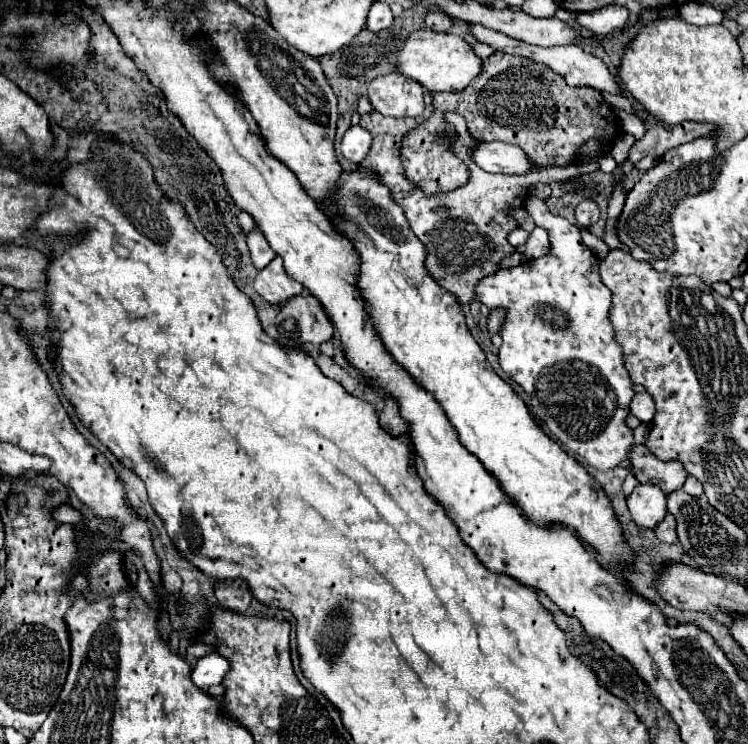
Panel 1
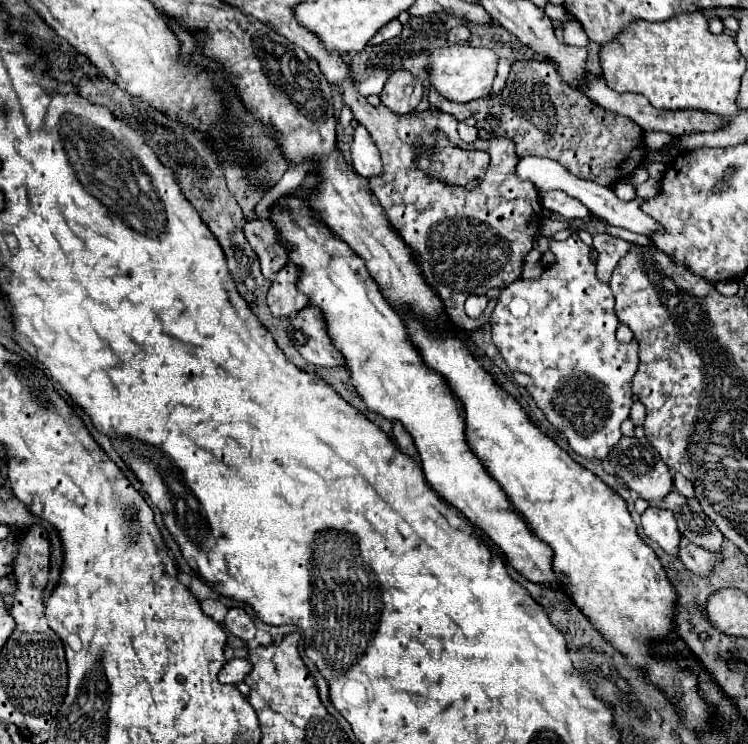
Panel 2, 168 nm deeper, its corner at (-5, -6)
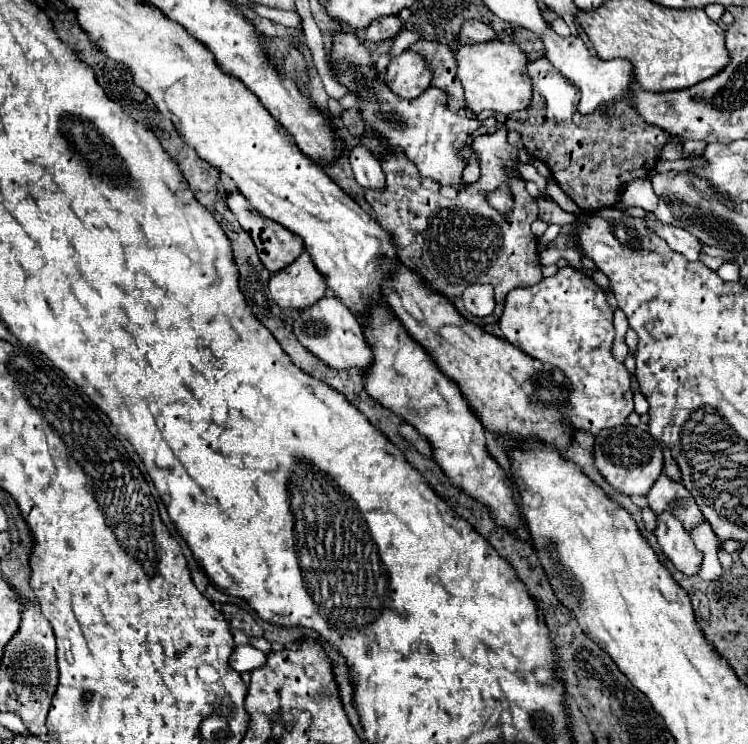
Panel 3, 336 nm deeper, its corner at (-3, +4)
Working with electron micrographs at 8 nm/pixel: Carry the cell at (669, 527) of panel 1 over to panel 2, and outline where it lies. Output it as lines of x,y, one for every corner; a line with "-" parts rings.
681,538
679,542
679,560
693,572
697,574
709,574
711,568
723,560
723,556
715,556
715,554
709,554
707,550
691,544
687,538

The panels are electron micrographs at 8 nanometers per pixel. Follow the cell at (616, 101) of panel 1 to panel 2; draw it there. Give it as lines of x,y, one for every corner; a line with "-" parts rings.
645,132
645,144
649,146
649,148
653,148
653,150
659,150
663,144
667,144
667,142
671,142
673,140
673,136
669,136
669,134
663,134
663,132

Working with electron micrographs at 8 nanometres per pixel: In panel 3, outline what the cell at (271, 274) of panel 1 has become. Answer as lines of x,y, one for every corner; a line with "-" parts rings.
303,252
293,264
271,276
269,290
281,308
303,310
325,296
327,286
325,278
315,270
311,256

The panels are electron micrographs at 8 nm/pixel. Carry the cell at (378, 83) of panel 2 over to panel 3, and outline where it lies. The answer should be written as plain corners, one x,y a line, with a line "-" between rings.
403,30
397,38
395,38
395,42
393,42
393,50
389,52
391,56
397,56
397,54
401,54
403,50
407,50
415,40
419,40
421,38
421,34
419,32
415,32
415,30

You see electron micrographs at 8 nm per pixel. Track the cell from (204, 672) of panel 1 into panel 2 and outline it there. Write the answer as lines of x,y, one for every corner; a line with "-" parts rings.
237,658
229,660
219,672
219,682
237,686
239,682
243,682
243,678
247,676
249,670
251,670
251,664
247,660
237,660

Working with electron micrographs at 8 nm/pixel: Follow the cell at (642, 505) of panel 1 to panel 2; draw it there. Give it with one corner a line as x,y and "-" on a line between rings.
649,506
641,514
641,524
643,532
647,534
649,540
659,544
667,554
677,556
677,546
679,546
679,530
677,530
677,520
673,512
667,512
657,506

